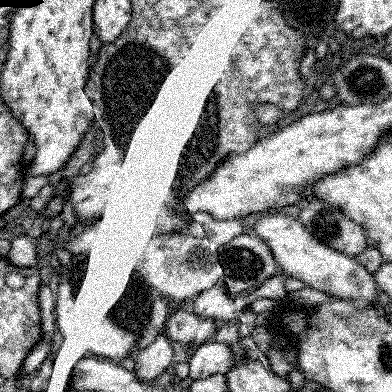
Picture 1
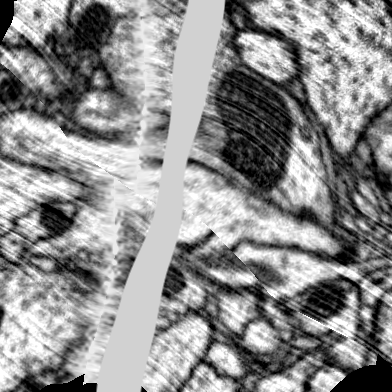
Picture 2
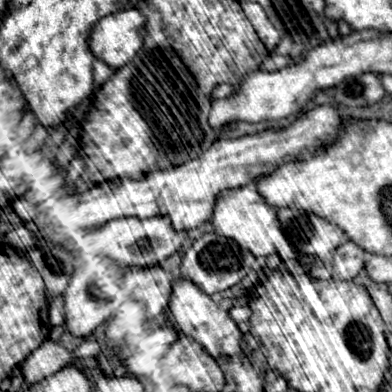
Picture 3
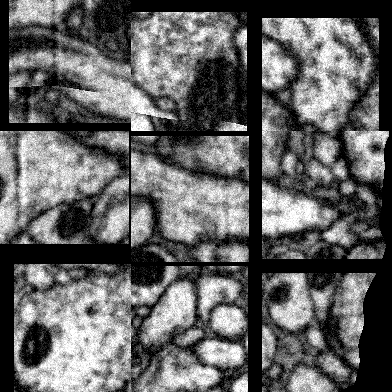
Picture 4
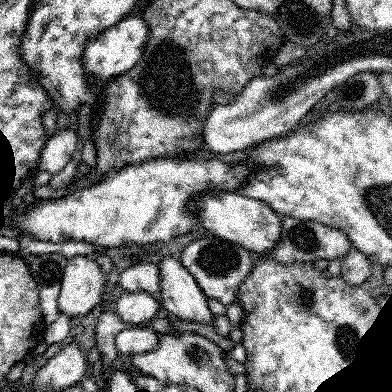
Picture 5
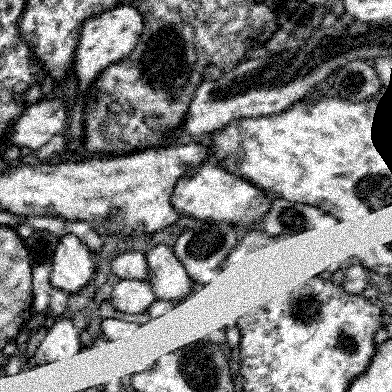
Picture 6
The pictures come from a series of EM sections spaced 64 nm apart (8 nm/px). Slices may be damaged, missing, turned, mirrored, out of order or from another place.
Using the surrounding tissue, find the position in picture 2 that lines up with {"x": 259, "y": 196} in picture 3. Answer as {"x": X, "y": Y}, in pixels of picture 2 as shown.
{"x": 99, "y": 194}

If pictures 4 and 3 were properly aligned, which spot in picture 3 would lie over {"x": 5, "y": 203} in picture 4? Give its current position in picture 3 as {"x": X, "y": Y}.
{"x": 366, "y": 211}

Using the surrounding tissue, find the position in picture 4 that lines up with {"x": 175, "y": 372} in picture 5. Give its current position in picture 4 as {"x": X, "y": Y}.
{"x": 191, "y": 382}

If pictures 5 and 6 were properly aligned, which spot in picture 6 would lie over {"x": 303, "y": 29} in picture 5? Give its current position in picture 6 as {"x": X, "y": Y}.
{"x": 299, "y": 19}

